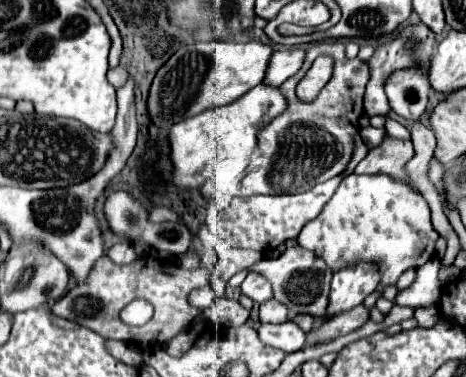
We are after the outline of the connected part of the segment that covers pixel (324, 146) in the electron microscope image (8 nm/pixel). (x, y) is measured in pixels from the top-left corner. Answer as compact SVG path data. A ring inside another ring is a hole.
M316 42L306 52L302 48L284 48L274 52L270 56L266 78L262 80L262 84L280 86L284 82L280 90L288 106L282 112L282 116L274 118L270 126L264 126L258 132L256 154L252 154L246 176L240 182L238 196L296 194L342 174L352 156L354 134L358 132L358 118L364 114L362 102L368 80L370 80L368 64L358 58L348 60L344 54L344 44L340 42ZM322 54L334 58L336 62L334 76L330 78L330 82L324 86L324 90L314 102L304 104L294 94L296 84L312 66L312 62Z

